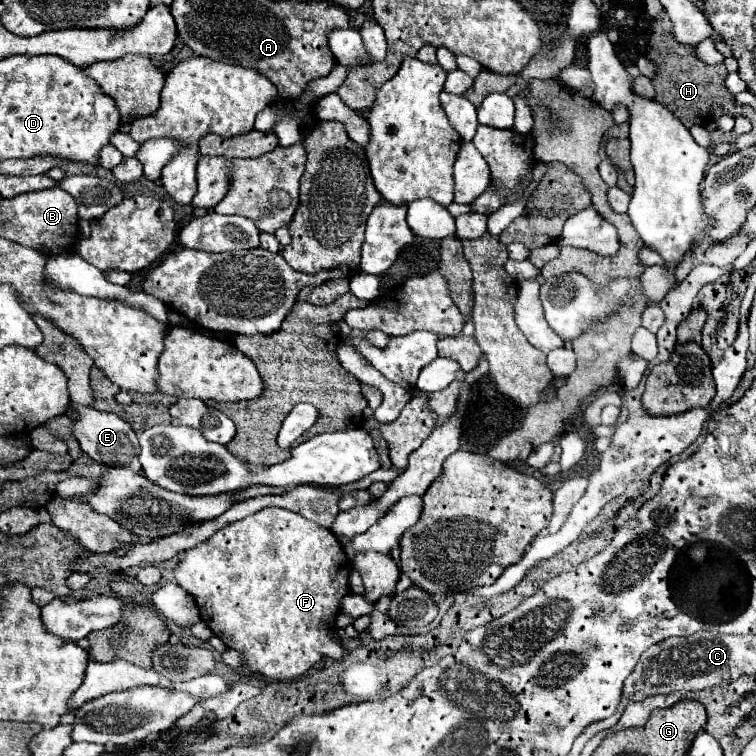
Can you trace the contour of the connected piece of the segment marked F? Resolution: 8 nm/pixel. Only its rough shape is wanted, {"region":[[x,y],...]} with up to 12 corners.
{"region":[[284,508],[174,574],[242,668],[292,680],[332,638],[352,564]]}

